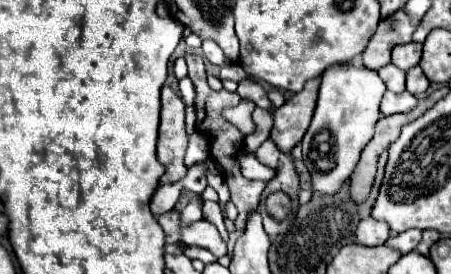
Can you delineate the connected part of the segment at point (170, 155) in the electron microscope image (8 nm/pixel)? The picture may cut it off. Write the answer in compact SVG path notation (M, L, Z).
M163 86L161 90L161 124L159 124L159 142L157 142L157 158L165 164L167 172L161 178L161 184L179 180L185 176L187 168L183 166L185 150L187 150L187 134L185 134L185 104L175 90Z

